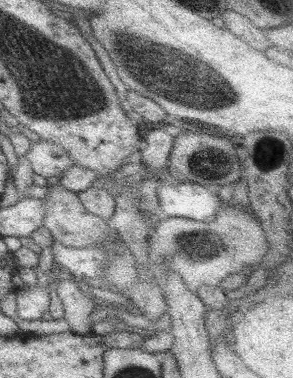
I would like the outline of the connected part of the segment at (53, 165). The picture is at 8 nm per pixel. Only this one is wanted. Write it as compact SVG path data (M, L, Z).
M44 139L32 141L29 151L23 157L28 159L32 171L44 178L53 175L60 177L66 168L74 166L67 154L56 143L44 141Z

